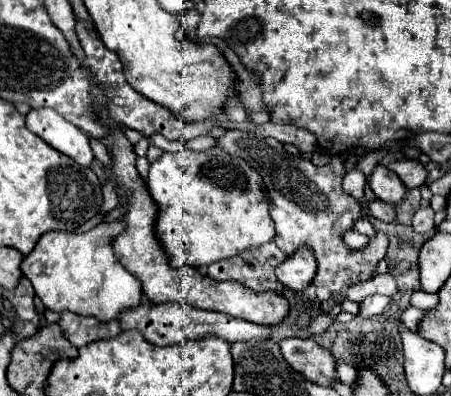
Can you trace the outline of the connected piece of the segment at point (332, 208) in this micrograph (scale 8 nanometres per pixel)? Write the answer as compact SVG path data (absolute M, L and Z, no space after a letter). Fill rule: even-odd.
M229 131L225 137L219 139L219 147L223 147L225 151L229 151L231 155L241 155L243 159L247 159L249 163L255 163L255 169L259 171L259 175L263 177L267 191L271 195L271 217L275 221L275 243L277 247L285 253L285 255L293 255L297 249L307 247L315 253L317 259L317 277L315 277L315 287L325 287L331 293L339 291L345 285L355 285L355 283L363 283L367 279L373 277L377 263L385 257L387 247L389 247L389 235L383 231L377 231L369 243L361 249L351 249L343 243L343 233L351 231L355 221L363 217L361 211L361 201L353 199L351 195L347 195L341 189L341 179L345 175L345 167L343 167L343 159L339 155L331 157L331 161L323 167L315 167L311 161L305 161L301 157L289 155L283 145L273 139L273 137L255 137L251 133L243 133L243 131Z

